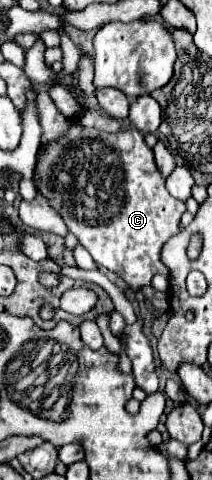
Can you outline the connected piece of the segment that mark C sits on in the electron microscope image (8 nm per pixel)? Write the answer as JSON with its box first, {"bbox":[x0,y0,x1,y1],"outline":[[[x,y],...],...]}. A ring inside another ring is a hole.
{"bbox":[33,122,185,290],"outline":[[[79,122],[71,124],[65,136],[39,148],[37,164],[33,170],[33,184],[37,192],[41,192],[53,208],[57,208],[69,232],[77,236],[93,260],[99,266],[117,272],[131,286],[131,290],[139,290],[141,286],[151,284],[155,274],[169,276],[169,268],[161,260],[161,248],[171,236],[181,232],[181,214],[185,212],[185,202],[173,198],[167,192],[165,178],[155,166],[153,150],[143,142],[143,134],[133,130],[133,140],[133,148],[129,152],[121,152],[115,134],[87,128]]]}

